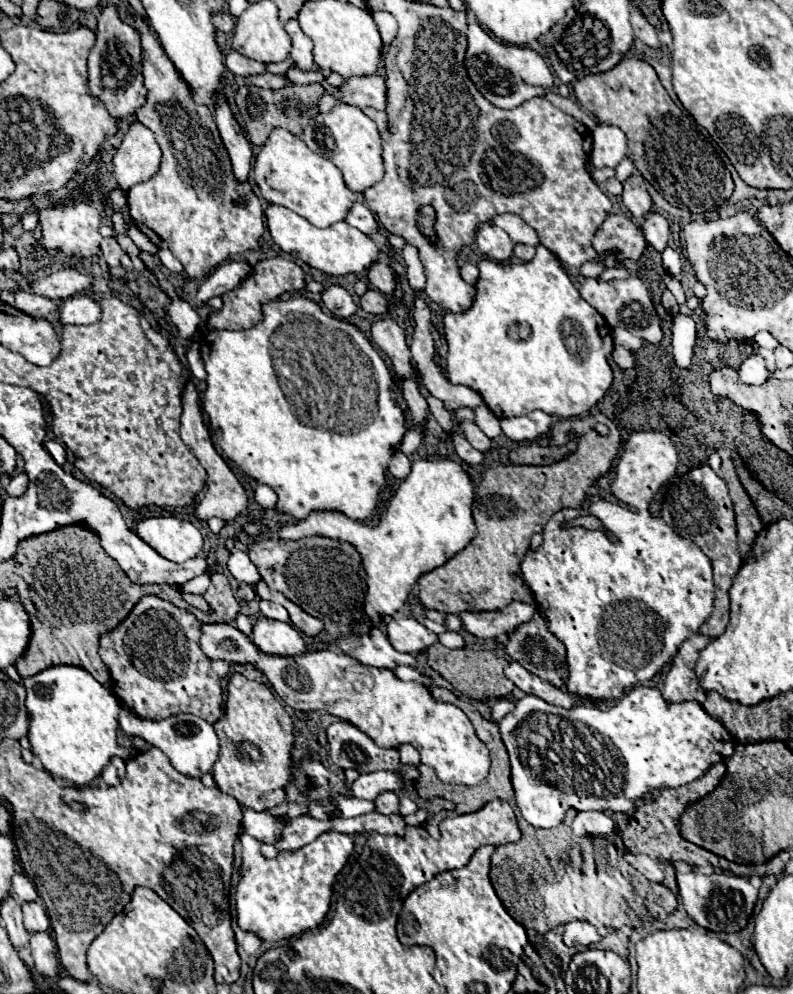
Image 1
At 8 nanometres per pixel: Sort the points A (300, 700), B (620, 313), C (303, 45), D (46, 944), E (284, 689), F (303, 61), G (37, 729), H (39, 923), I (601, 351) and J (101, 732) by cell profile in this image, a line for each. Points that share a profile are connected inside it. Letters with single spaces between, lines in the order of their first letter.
A E
B
C F
D
G J
H
I

